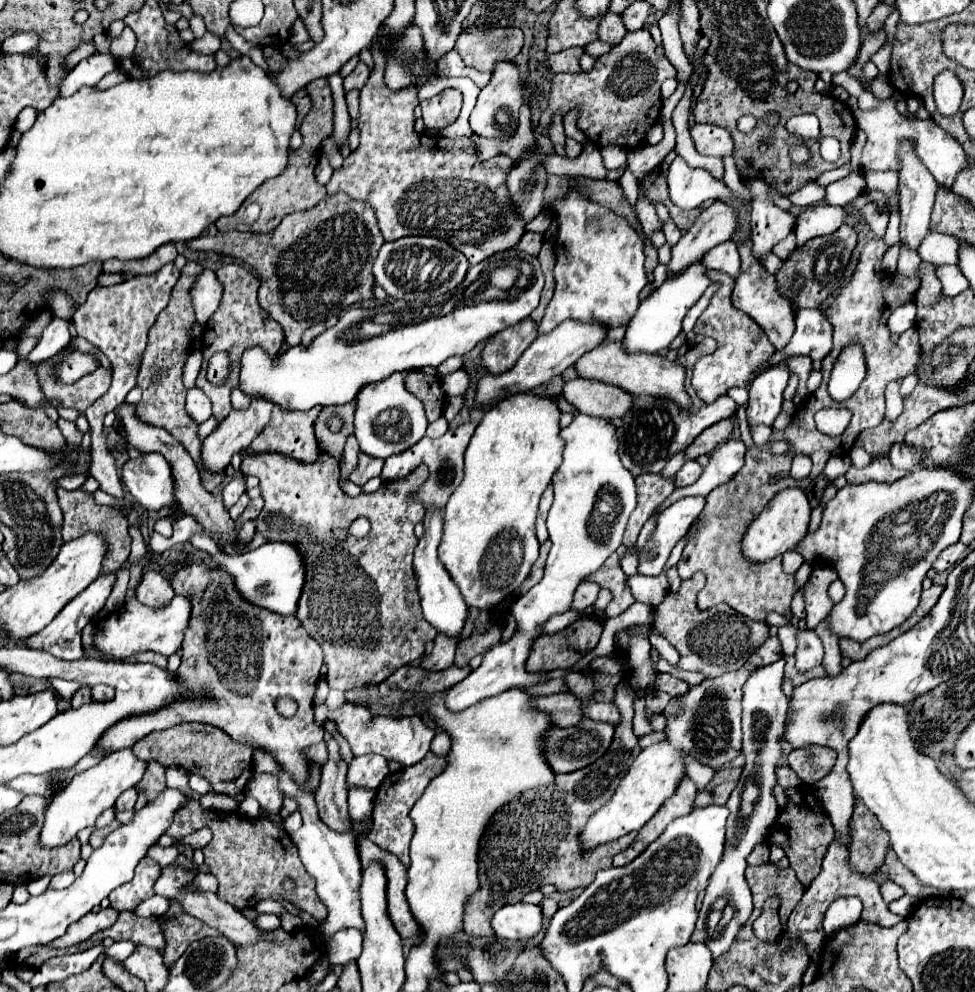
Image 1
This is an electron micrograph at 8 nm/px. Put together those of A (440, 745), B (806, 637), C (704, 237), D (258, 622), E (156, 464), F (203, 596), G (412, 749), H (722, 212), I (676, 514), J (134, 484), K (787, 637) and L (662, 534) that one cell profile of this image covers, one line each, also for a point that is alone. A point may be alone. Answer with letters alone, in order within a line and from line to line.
A
B
C H
D F
E J
G
I L
K

